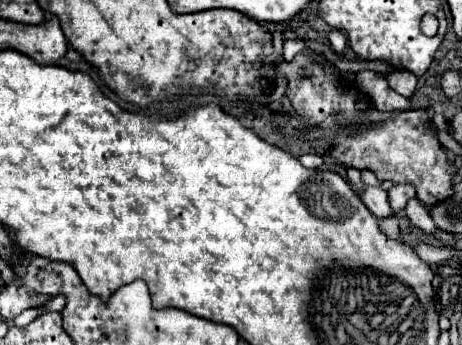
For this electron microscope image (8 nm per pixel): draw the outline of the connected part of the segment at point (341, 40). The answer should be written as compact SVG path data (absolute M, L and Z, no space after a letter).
M333 29L328 36L328 40L332 49L338 55L342 55L342 50L338 49L345 49L347 47L347 38L345 35L343 35L343 32L339 32L339 30Z

